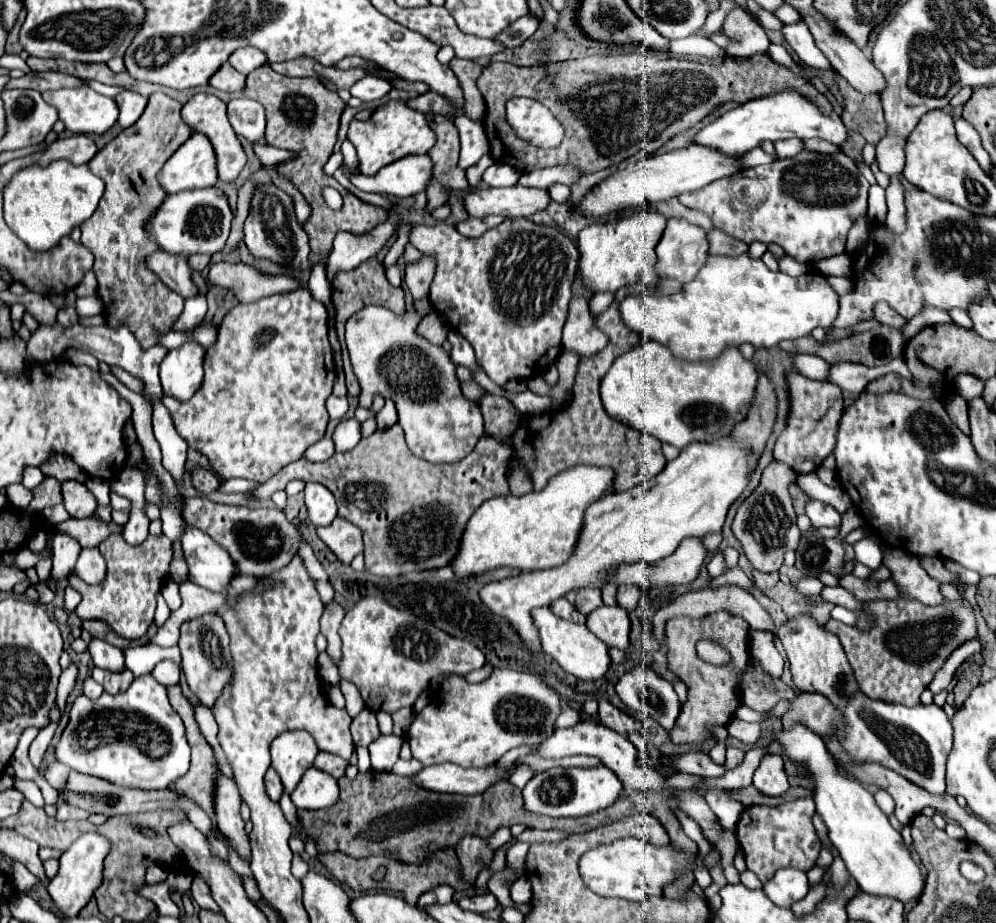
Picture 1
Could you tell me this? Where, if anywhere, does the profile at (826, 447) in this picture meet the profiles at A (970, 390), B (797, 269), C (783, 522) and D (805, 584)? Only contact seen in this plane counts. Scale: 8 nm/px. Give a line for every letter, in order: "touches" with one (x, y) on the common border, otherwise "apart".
A: apart
B: apart
C: touches (787, 465)
D: apart

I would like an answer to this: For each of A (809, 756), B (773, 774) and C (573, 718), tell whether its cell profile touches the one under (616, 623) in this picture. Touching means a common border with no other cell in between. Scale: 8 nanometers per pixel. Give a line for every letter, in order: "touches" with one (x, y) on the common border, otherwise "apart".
A: apart
B: apart
C: apart

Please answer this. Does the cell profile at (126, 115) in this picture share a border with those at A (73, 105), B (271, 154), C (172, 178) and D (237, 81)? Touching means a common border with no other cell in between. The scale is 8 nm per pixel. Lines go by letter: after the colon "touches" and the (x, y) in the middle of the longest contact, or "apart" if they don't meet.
A: touches (118, 109)
B: apart
C: apart
D: apart

